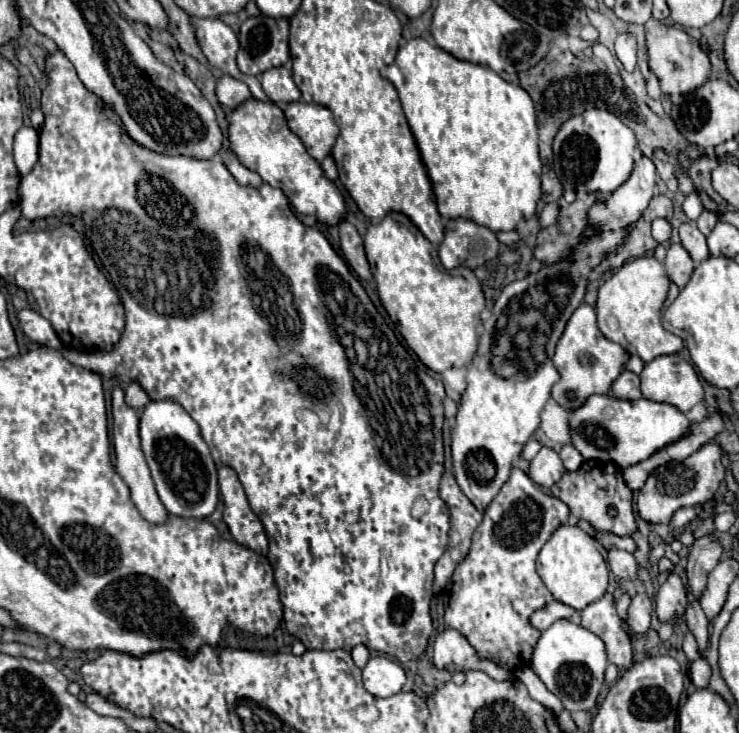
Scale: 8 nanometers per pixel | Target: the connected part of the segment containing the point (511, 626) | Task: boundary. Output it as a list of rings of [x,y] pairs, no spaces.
[[[517,467],[511,469],[509,479],[505,481],[505,485],[501,487],[501,491],[495,495],[495,499],[493,499],[493,501],[489,503],[489,507],[485,509],[485,519],[481,521],[481,525],[477,527],[477,531],[475,531],[475,535],[473,535],[471,551],[469,551],[469,555],[459,563],[459,567],[455,569],[455,573],[453,573],[453,577],[451,577],[451,583],[449,583],[449,599],[447,599],[447,603],[445,603],[445,615],[443,615],[445,625],[451,627],[451,629],[457,629],[457,631],[459,631],[459,633],[471,643],[471,647],[477,651],[477,655],[479,655],[481,659],[493,661],[493,663],[497,663],[499,667],[509,669],[509,671],[511,671],[511,669],[519,669],[519,667],[527,667],[527,665],[529,665],[531,655],[533,655],[533,649],[535,649],[535,643],[539,641],[539,635],[541,635],[541,631],[535,629],[535,627],[529,623],[529,617],[531,617],[537,609],[543,609],[547,603],[553,601],[551,591],[545,587],[545,583],[543,583],[541,577],[537,575],[537,569],[535,569],[537,553],[539,553],[541,547],[547,543],[547,539],[553,535],[553,531],[555,531],[559,525],[567,523],[567,517],[569,517],[569,507],[567,507],[561,499],[557,499],[557,497],[553,497],[553,495],[547,495],[539,485],[535,485],[535,483],[533,483],[533,481],[531,481],[521,469],[517,469]]]

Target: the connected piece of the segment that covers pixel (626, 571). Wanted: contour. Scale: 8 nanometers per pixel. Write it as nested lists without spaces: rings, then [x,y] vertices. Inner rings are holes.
[[[609,549],[609,567],[621,579],[637,579],[637,559],[629,551]]]

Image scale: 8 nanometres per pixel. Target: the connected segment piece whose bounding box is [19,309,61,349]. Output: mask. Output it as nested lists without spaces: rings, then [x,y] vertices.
[[[23,309],[19,313],[19,323],[21,323],[21,329],[25,331],[27,337],[31,337],[35,343],[39,345],[47,345],[47,347],[53,347],[53,349],[61,349],[61,341],[55,333],[55,329],[51,327],[51,323],[41,317],[37,311],[33,309]]]

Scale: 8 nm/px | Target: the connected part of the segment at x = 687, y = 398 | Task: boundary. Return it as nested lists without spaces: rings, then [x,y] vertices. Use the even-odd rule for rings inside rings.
[[[679,355],[653,359],[641,371],[641,393],[651,401],[665,401],[687,413],[703,401],[703,387],[691,363]]]

